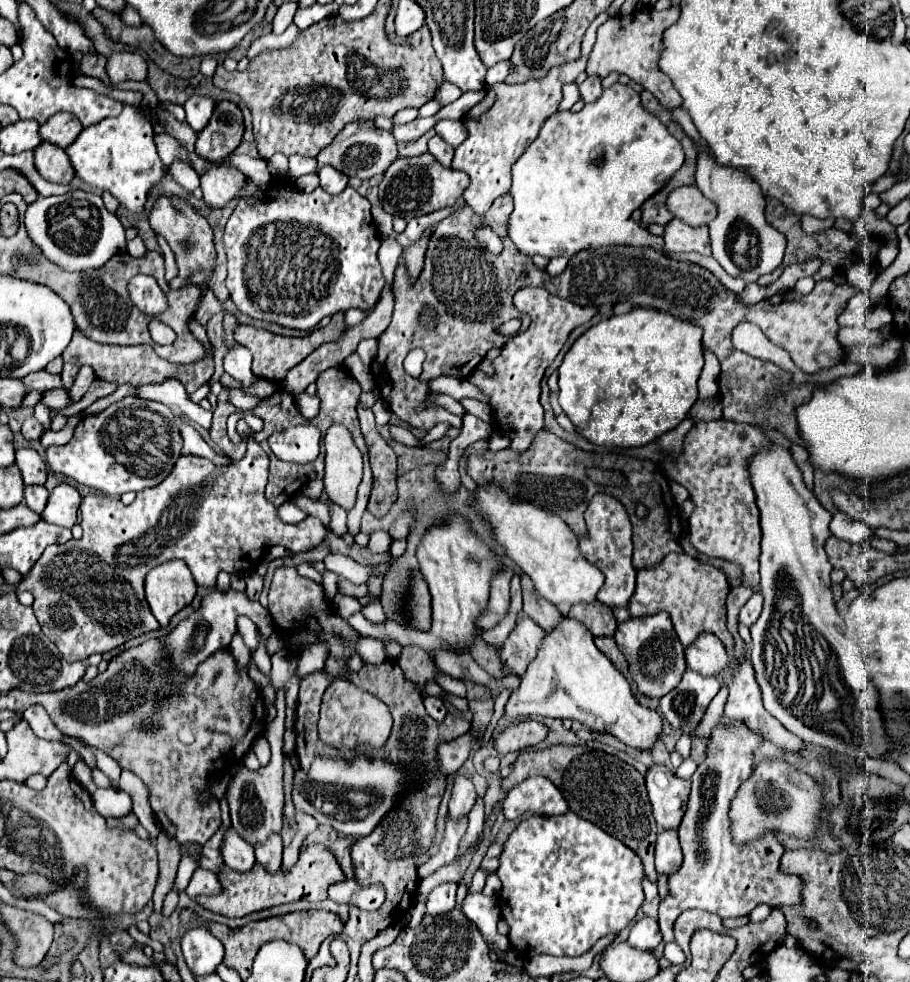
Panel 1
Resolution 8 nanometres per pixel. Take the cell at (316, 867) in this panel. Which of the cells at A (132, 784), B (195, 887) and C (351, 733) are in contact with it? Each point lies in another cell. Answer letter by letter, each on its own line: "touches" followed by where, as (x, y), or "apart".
A: apart
B: touches (213, 894)
C: apart

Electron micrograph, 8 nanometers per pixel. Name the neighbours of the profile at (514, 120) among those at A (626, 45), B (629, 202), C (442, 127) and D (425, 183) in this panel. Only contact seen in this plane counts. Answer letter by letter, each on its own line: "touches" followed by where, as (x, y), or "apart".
A: touches (594, 42)
B: touches (525, 149)
C: touches (465, 130)
D: touches (467, 176)

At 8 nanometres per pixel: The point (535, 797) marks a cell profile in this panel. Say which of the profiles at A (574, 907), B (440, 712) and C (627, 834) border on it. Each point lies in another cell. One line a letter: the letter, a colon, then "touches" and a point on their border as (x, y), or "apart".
A: touches (550, 815)
B: apart
C: touches (545, 778)

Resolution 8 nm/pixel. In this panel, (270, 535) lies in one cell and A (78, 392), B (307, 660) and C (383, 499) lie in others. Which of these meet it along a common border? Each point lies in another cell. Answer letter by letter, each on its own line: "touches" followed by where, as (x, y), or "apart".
A: apart
B: apart
C: apart

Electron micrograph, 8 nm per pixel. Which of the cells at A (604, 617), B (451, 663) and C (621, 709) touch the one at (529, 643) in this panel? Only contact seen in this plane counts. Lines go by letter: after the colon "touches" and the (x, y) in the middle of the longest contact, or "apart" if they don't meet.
A: apart
B: touches (511, 675)
C: touches (535, 655)

